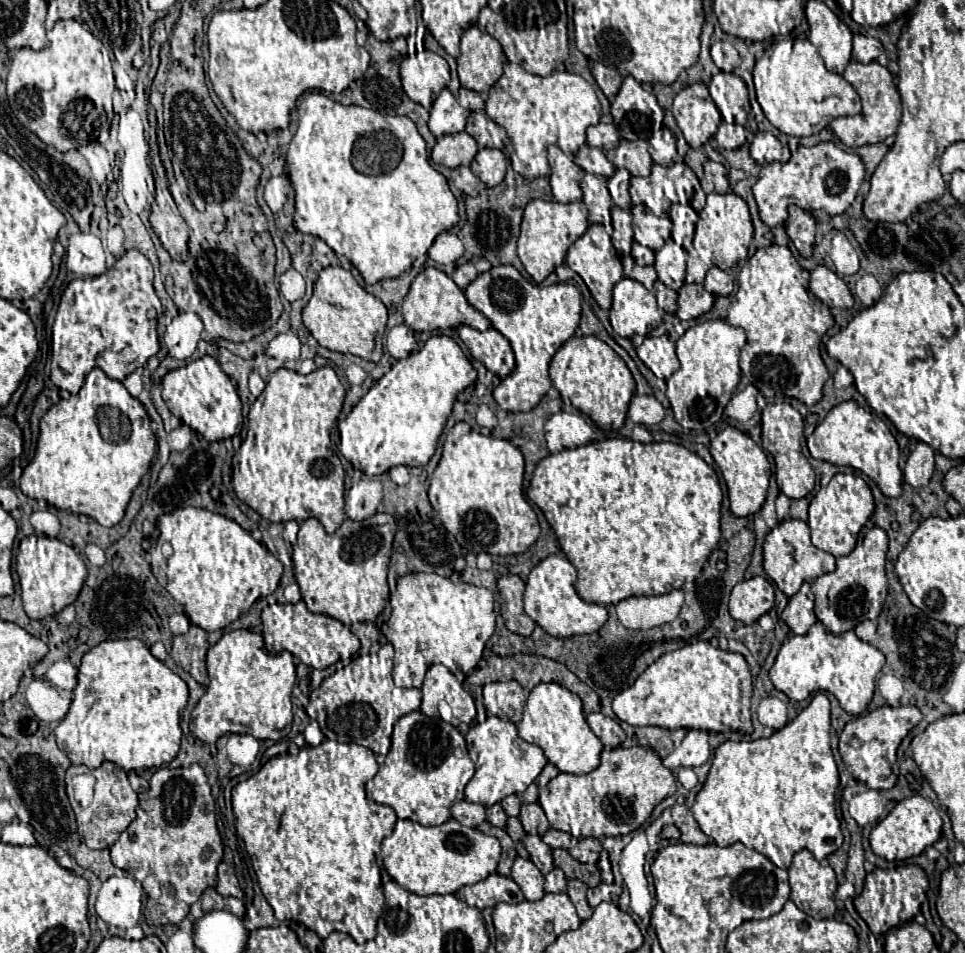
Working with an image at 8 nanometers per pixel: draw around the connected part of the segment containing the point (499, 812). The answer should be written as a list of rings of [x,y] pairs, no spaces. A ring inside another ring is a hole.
[[[494,804],[494,806],[486,806],[486,820],[488,820],[492,826],[504,828],[508,816],[506,816],[506,812],[502,810],[500,804]]]

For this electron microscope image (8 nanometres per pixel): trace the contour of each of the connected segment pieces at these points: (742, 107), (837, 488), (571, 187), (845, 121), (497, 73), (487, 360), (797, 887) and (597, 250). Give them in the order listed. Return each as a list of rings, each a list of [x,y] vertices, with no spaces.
[[[720,72],[712,77],[708,90],[726,123],[746,124],[750,102],[742,78],[734,73]]]
[[[854,472],[836,474],[810,502],[808,526],[812,530],[812,544],[832,556],[846,556],[854,550],[864,524],[874,512],[874,498],[868,484]]]
[[[558,146],[548,148],[548,162],[552,168],[550,186],[552,186],[554,198],[562,204],[582,200],[580,180],[584,176],[584,170],[576,166]]]
[[[850,60],[846,66],[844,78],[856,88],[856,92],[862,98],[862,114],[856,118],[836,118],[830,122],[830,128],[834,134],[850,148],[866,146],[866,144],[876,144],[884,142],[888,136],[896,134],[898,130],[898,118],[902,116],[902,106],[900,106],[900,94],[894,84],[894,76],[888,72],[888,68],[880,66],[878,62],[862,64],[856,60]]]
[[[470,26],[460,40],[462,52],[458,56],[458,76],[460,84],[474,92],[490,90],[502,76],[502,46],[490,34],[480,32]]]
[[[460,326],[458,336],[468,346],[474,360],[482,362],[490,372],[506,378],[514,370],[514,352],[510,342],[494,328],[478,332],[470,326]]]
[[[808,850],[794,854],[790,874],[790,900],[806,914],[816,920],[834,918],[836,902],[834,894],[838,888],[836,874],[828,864],[814,860]]]
[[[592,224],[586,234],[582,238],[578,238],[570,250],[568,250],[568,256],[566,256],[566,264],[580,274],[580,278],[584,280],[584,284],[588,286],[590,294],[594,296],[594,300],[598,302],[598,306],[602,310],[608,310],[610,304],[612,304],[612,288],[616,282],[620,282],[624,278],[622,274],[622,260],[616,252],[616,248],[612,246],[612,240],[610,240],[610,234],[604,230],[604,226],[598,226],[598,224]]]

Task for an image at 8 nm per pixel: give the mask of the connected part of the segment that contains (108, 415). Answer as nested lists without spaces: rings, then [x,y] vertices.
[[[94,368],[76,396],[54,404],[40,420],[34,460],[24,468],[20,490],[34,500],[46,500],[58,510],[86,514],[102,526],[122,520],[132,490],[140,484],[156,454],[150,418],[122,382]]]

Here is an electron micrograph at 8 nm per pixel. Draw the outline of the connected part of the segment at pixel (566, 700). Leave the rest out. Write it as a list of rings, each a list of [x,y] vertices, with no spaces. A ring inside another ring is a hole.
[[[542,682],[534,686],[524,706],[524,718],[518,724],[518,736],[526,742],[538,744],[544,750],[548,762],[552,762],[560,772],[588,774],[600,764],[602,744],[586,724],[582,700],[578,700],[574,692],[562,688],[560,684]]]

